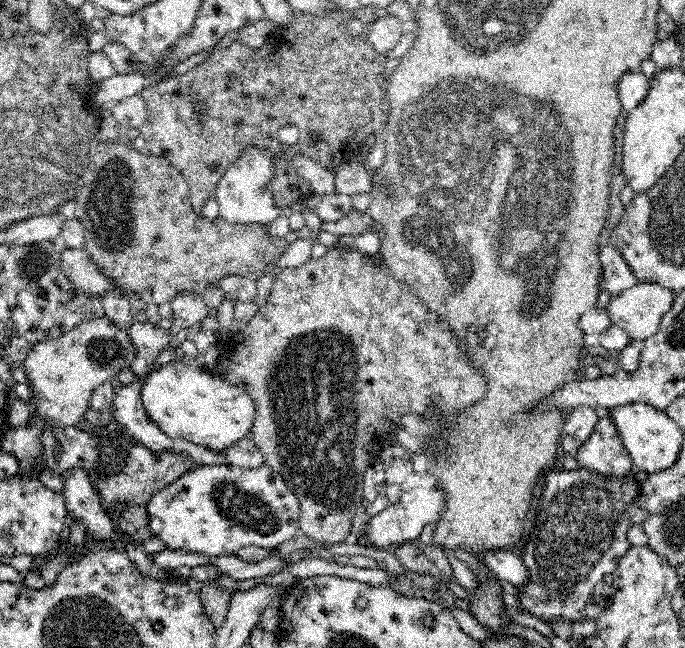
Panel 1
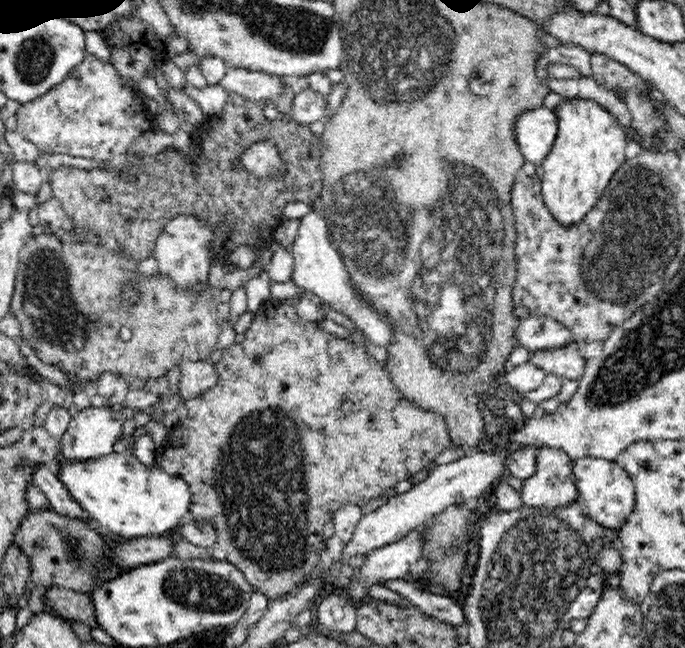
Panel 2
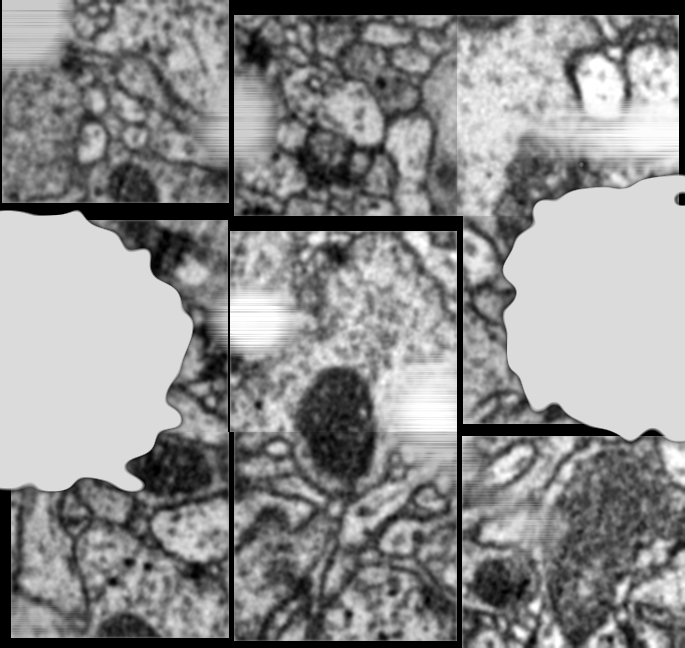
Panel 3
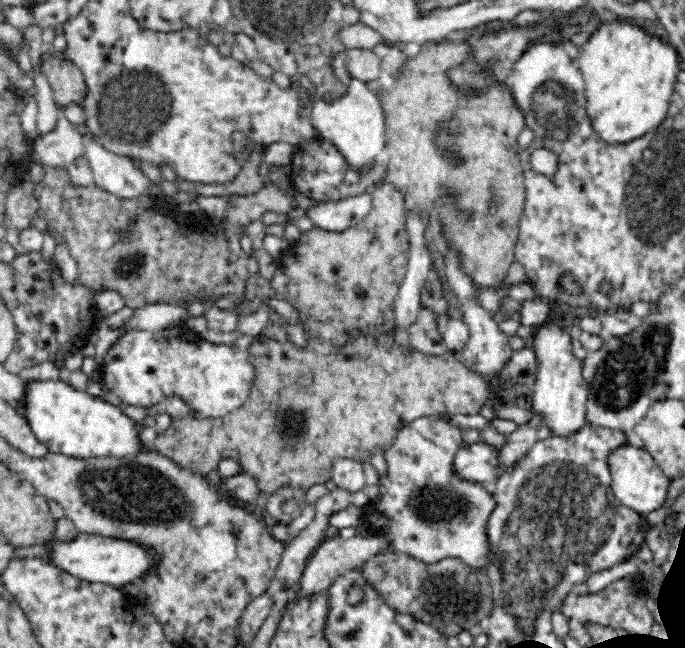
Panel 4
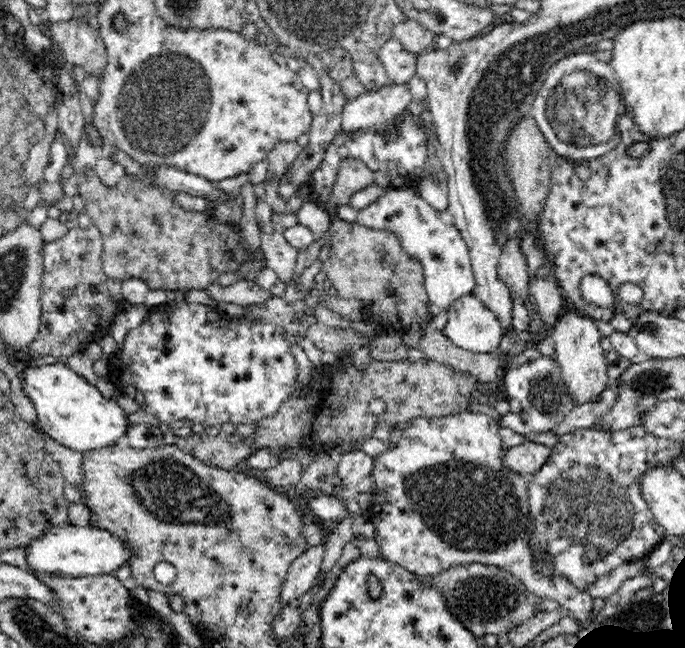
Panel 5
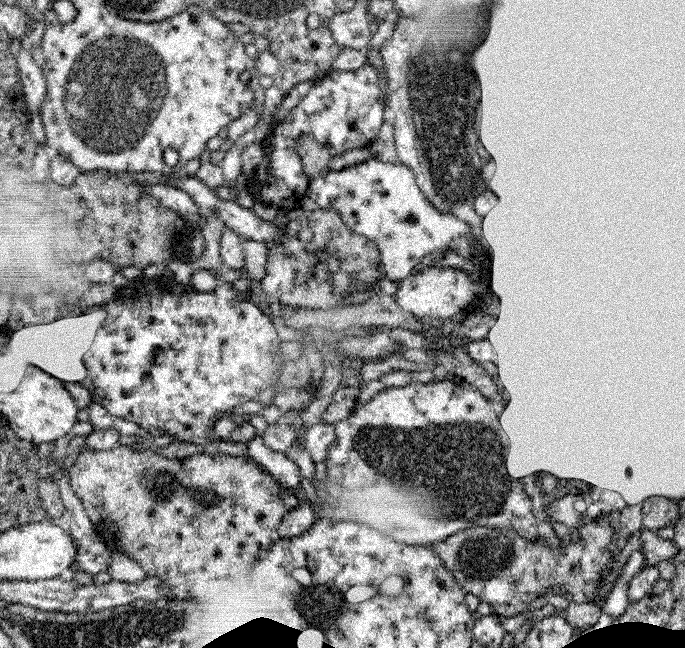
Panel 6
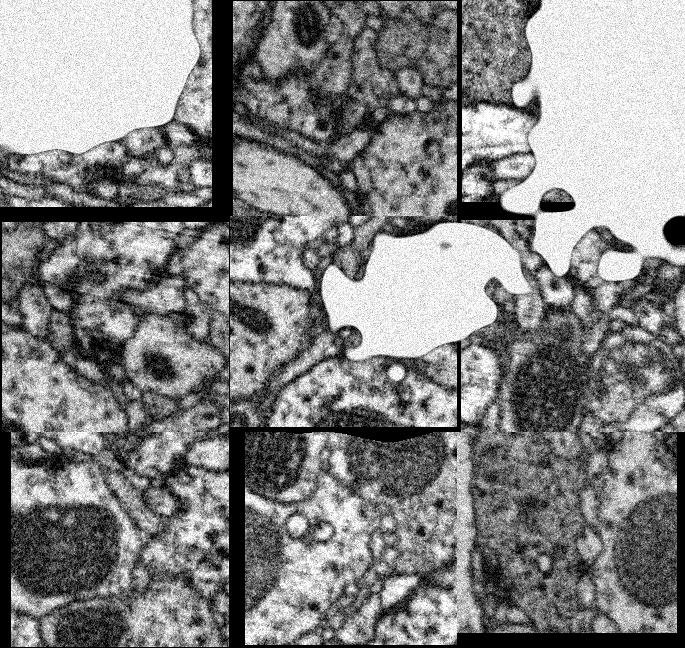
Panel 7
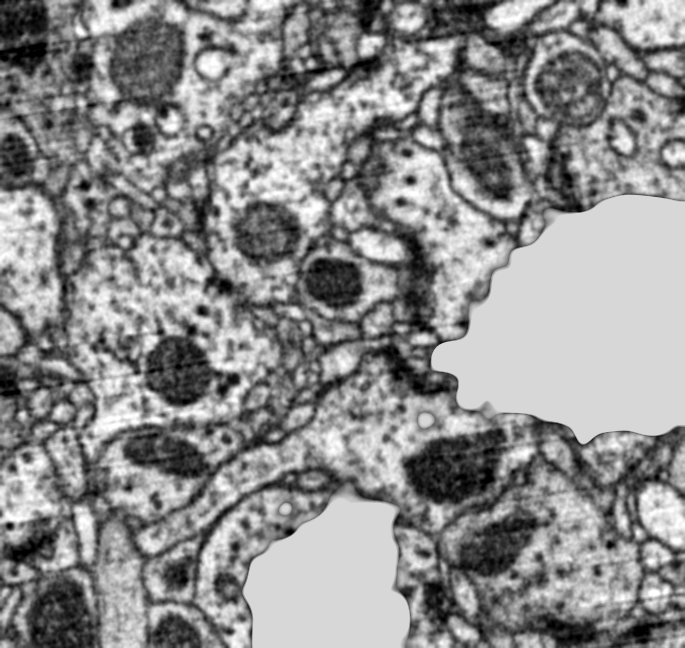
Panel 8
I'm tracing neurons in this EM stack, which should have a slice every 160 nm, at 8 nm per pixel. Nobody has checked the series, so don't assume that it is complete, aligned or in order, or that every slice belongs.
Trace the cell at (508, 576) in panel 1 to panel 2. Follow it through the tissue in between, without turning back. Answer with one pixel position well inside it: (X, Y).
(446, 609)

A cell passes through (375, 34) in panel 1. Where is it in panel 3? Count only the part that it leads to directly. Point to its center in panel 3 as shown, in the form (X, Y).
(412, 60)

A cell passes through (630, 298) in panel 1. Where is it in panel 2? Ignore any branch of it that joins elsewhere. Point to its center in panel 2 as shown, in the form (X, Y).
(568, 363)

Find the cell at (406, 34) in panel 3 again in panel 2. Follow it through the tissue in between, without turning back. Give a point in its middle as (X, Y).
(257, 86)

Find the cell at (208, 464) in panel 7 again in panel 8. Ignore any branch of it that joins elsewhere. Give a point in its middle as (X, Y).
(473, 286)

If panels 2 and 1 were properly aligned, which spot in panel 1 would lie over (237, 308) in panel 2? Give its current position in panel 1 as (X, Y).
(306, 229)

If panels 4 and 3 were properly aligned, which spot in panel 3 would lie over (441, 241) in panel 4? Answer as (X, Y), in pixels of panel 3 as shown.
(498, 217)

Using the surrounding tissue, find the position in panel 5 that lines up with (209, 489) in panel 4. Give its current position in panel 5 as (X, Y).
(231, 485)

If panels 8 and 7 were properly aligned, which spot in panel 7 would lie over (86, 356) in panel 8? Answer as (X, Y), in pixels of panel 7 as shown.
(380, 215)

